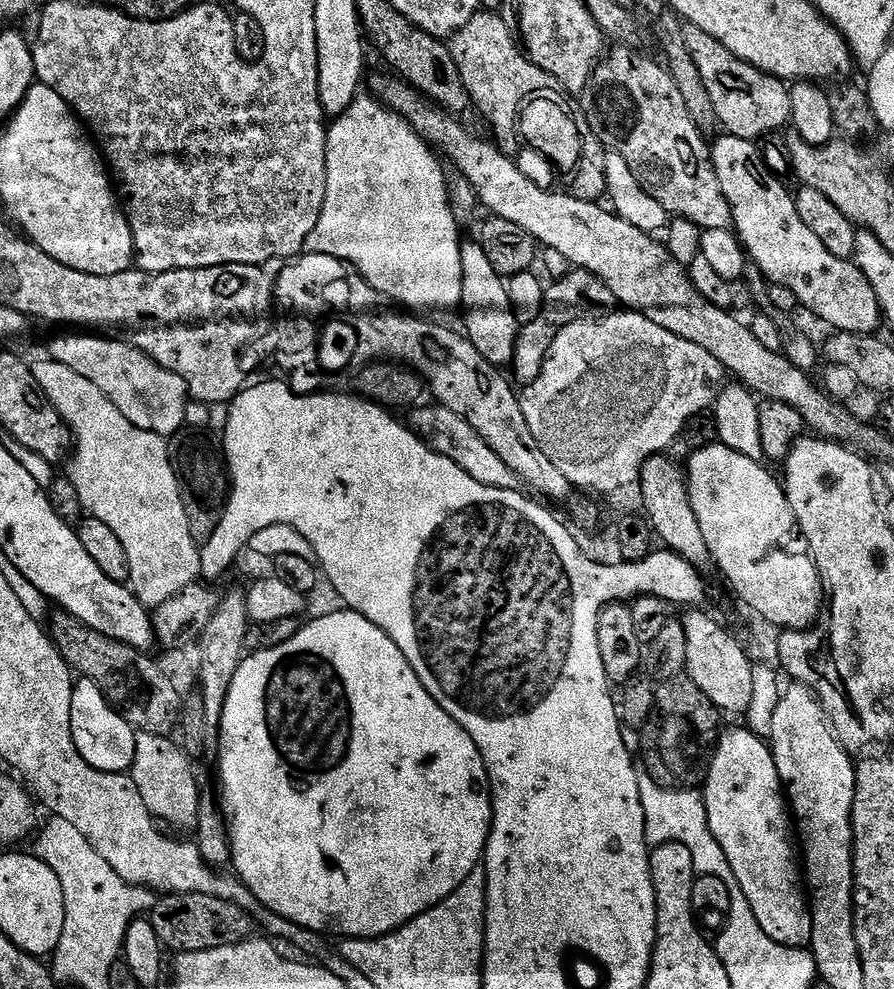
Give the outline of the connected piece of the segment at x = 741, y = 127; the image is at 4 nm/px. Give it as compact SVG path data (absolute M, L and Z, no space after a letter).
M691 26L684 29L686 50L690 52L690 56L694 58L694 63L698 66L698 71L705 82L706 90L709 91L710 99L714 104L714 111L719 120L719 127L723 129L727 135L740 136L744 140L755 141L756 136L759 138L767 138L781 131L780 127L787 125L792 119L792 111L790 110L790 88L785 81L780 80L777 76L766 74L762 70L758 70L754 66L750 66L746 62L742 62L734 54L730 54L728 50L720 42L714 38L710 38L708 34Z

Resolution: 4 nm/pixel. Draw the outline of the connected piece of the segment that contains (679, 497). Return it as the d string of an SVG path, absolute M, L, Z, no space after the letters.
M657 454L651 456L643 468L640 469L638 489L644 495L644 508L647 519L650 521L651 530L657 537L664 539L665 549L684 557L689 563L700 566L710 553L706 542L702 538L702 530L698 518L692 509L692 500L688 496L688 485L685 473L672 460L667 460L667 455Z

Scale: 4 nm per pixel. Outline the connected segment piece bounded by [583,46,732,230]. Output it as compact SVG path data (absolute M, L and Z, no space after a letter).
M628 46L619 50L620 64L601 62L596 65L595 83L608 88L608 92L602 93L601 96L583 97L589 126L604 139L606 147L612 148L608 150L624 159L638 183L673 217L684 217L701 230L728 228L732 224L732 208L722 194L722 186L715 170L712 169L710 148L707 143L704 145L706 136L691 121L686 102L682 100L681 91L678 90L674 78L663 63L655 64L654 61L632 52L636 50Z

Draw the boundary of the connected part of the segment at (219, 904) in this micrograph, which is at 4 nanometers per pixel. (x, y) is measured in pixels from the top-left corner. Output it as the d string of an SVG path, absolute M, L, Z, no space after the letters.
M201 892L161 895L150 909L150 919L161 945L169 953L176 952L175 954L201 952L240 944L253 935L252 928L254 929L252 916L246 914L242 906L234 906L232 900L207 896Z

